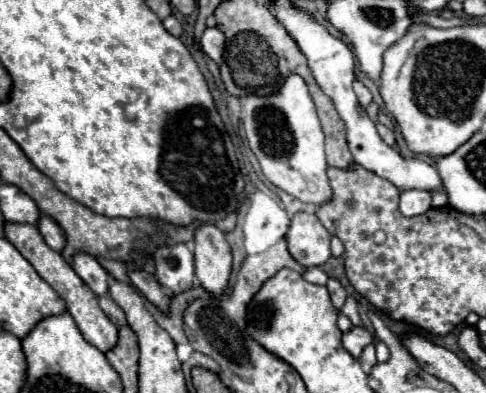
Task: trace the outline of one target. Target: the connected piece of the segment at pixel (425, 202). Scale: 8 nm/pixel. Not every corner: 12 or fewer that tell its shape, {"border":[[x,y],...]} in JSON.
{"border":[[404,191],[400,213],[422,215],[432,207],[428,191]]}

